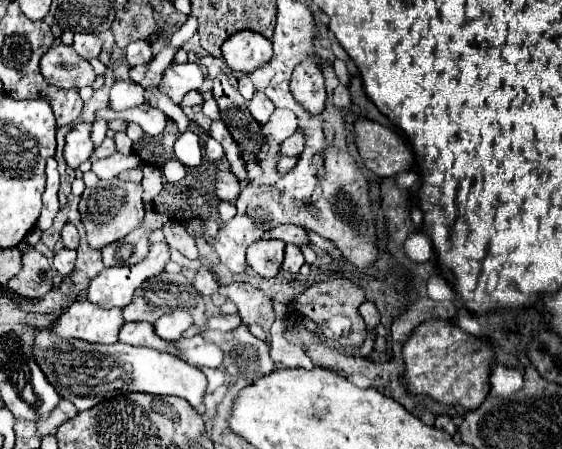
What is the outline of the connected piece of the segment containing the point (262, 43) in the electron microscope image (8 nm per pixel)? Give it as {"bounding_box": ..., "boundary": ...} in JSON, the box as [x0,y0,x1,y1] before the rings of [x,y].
{"bounding_box":[223,31,273,73],"boundary":[[[237,31],[223,43],[223,59],[233,71],[253,73],[271,61],[273,47],[267,37],[257,31]]]}

